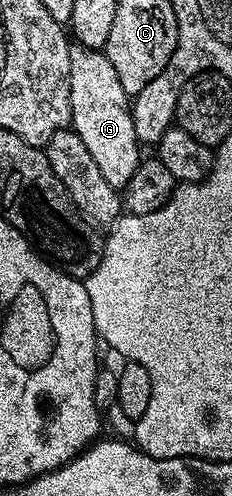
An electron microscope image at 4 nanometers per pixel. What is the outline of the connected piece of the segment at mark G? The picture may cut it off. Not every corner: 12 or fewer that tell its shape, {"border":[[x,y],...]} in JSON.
{"border":[[72,47],[70,127],[105,182],[141,163],[132,101],[106,51]]}

